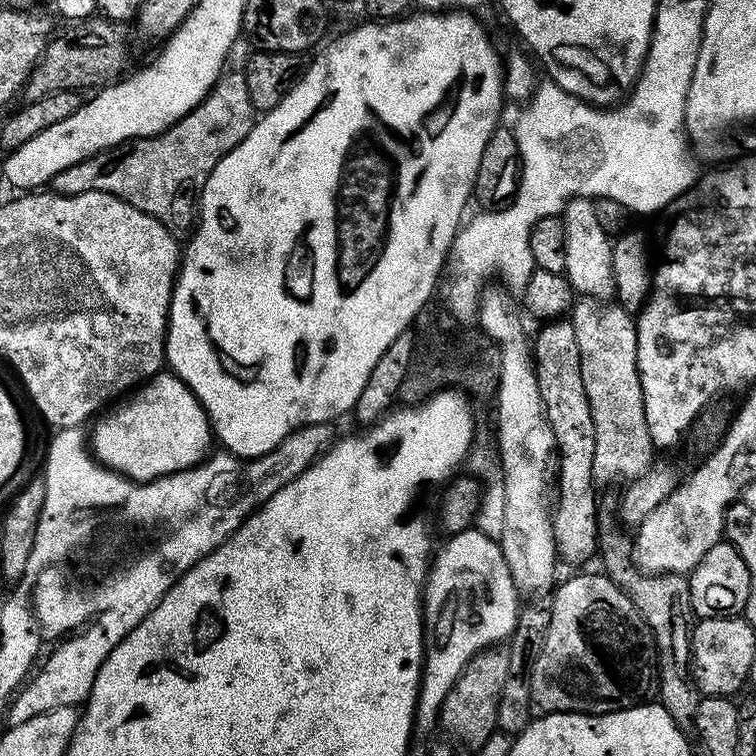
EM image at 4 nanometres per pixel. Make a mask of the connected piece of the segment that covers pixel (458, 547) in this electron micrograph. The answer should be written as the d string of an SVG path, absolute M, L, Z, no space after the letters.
M479 530L457 532L445 540L448 541L445 542L444 549L435 553L428 569L428 579L424 581L424 666L420 673L420 692L416 695L414 728L417 733L437 727L440 707L444 704L446 694L460 677L460 671L464 669L466 662L470 662L470 658L482 649L507 641L516 625L518 593L499 543Z

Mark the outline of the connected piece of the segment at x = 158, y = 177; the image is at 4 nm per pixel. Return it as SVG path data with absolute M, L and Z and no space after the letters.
M225 71L216 81L208 97L194 110L190 110L177 124L172 124L156 136L142 136L139 140L129 140L123 144L117 144L114 148L108 148L96 156L86 158L66 170L62 170L52 180L51 187L63 196L74 194L86 194L87 192L105 192L114 194L130 206L158 218L173 233L187 233L197 223L198 205L200 203L200 191L206 186L214 166L234 146L238 146L250 134L253 124L258 119L258 113L250 102L250 90L246 90L246 78L243 71Z

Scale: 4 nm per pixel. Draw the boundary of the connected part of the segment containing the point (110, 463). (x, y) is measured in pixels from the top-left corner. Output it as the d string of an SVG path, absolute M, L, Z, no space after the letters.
M161 371L139 385L131 396L129 404L114 409L109 416L101 415L91 425L90 447L99 463L141 482L185 472L204 463L209 455L208 447L214 444L210 417L200 405L200 399L180 379L171 371Z

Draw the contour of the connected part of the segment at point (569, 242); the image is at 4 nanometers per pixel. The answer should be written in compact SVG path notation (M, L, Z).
M577 198L565 203L562 213L564 233L566 234L566 266L564 272L569 284L581 297L591 298L597 302L608 302L616 295L614 270L612 269L613 241L602 230L596 219L592 200Z

